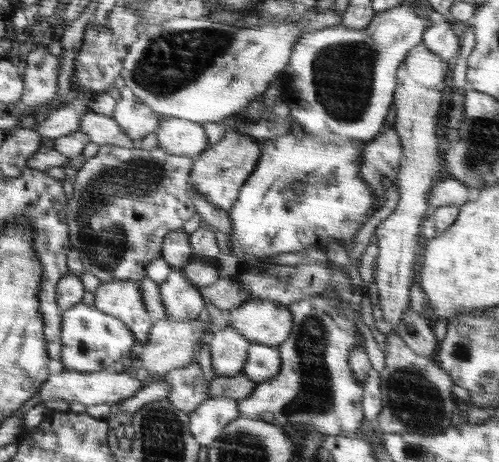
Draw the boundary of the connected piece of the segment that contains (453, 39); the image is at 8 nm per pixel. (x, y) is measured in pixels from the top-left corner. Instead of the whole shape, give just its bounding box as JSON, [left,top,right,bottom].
[422,18,461,63]

